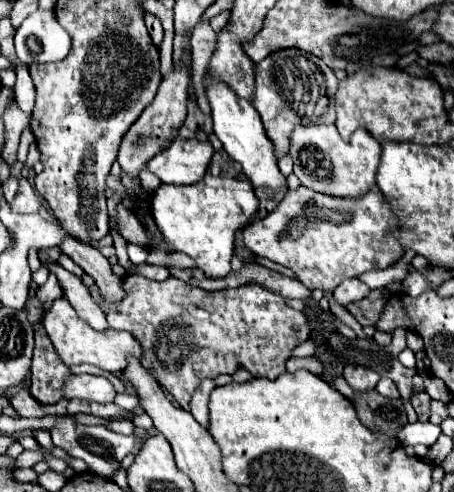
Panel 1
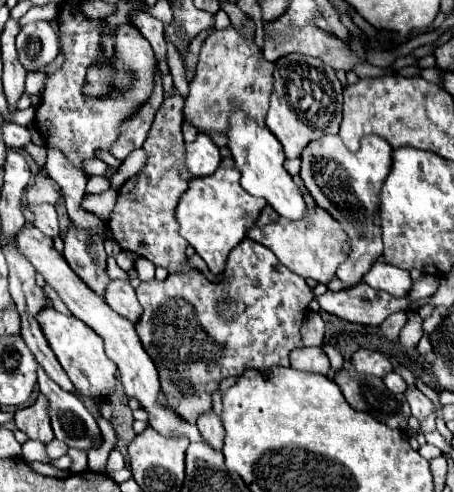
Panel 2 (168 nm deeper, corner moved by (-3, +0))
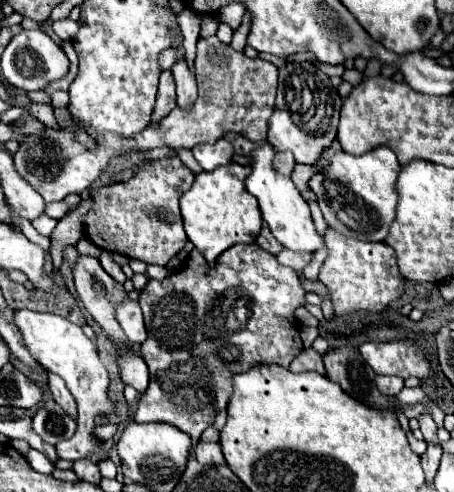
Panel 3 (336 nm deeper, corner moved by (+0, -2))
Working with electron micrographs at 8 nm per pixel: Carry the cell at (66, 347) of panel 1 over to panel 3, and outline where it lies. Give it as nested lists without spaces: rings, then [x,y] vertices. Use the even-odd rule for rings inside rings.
[[[16,310],[14,312],[14,324],[18,326],[24,346],[28,348],[30,356],[48,372],[58,374],[64,378],[68,390],[76,398],[78,404],[78,428],[76,434],[70,440],[64,440],[56,444],[58,456],[66,460],[80,460],[86,456],[98,454],[100,460],[108,458],[108,452],[102,452],[102,440],[94,434],[94,418],[98,414],[110,414],[114,410],[112,402],[108,400],[108,372],[104,364],[98,358],[98,352],[94,344],[88,340],[88,336],[82,332],[80,326],[72,324],[70,320],[58,316],[58,314],[40,314],[32,310]]]

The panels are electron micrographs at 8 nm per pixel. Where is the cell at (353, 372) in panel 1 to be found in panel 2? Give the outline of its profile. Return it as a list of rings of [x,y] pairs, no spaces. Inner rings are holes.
[[[357,350],[351,358],[351,364],[353,364],[355,372],[371,374],[377,378],[383,378],[393,370],[391,362],[383,354],[373,352],[373,350]]]

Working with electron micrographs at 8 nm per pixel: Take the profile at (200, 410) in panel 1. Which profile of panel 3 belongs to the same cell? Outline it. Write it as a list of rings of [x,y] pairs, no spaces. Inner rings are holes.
[[[198,442],[196,460],[200,464],[224,464],[220,444],[218,442]]]

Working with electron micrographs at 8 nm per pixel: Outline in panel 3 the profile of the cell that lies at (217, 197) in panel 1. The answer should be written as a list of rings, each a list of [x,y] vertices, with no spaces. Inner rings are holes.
[[[232,162],[212,172],[202,172],[196,176],[192,188],[184,192],[180,198],[180,210],[182,210],[184,230],[188,234],[188,240],[204,254],[210,266],[230,246],[254,244],[262,228],[258,200],[244,186],[244,180],[248,178],[250,170],[252,170],[250,166],[240,166]]]

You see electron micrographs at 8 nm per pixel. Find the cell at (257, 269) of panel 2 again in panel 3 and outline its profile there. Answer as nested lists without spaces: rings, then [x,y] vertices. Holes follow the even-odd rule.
[[[236,244],[236,246],[232,246],[230,250],[226,250],[222,254],[220,264],[216,264],[214,268],[206,268],[206,260],[204,260],[204,256],[198,250],[192,250],[188,258],[194,258],[194,262],[190,260],[188,266],[184,266],[178,272],[174,272],[174,276],[166,276],[164,280],[152,280],[150,278],[148,284],[146,284],[146,288],[140,292],[140,308],[144,312],[144,322],[146,322],[146,330],[148,330],[148,340],[140,346],[140,354],[142,354],[144,362],[150,368],[150,384],[148,384],[146,392],[138,400],[138,410],[136,410],[134,420],[136,422],[170,422],[176,428],[180,428],[182,432],[186,432],[192,438],[192,446],[196,446],[196,442],[200,440],[200,434],[208,426],[212,426],[216,414],[228,406],[228,400],[232,396],[232,378],[236,374],[240,374],[244,370],[250,370],[256,364],[280,364],[280,366],[288,368],[288,364],[302,352],[302,340],[300,340],[298,328],[294,324],[294,310],[298,306],[304,306],[306,304],[306,300],[304,300],[304,294],[306,292],[302,290],[300,278],[296,276],[296,272],[292,268],[282,266],[276,260],[276,256],[272,256],[270,252],[262,250],[256,244],[248,244],[248,246]]]

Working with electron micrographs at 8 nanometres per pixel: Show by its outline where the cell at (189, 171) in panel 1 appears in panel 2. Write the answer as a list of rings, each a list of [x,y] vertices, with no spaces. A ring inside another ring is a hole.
[[[199,134],[195,142],[185,144],[185,168],[193,178],[211,176],[219,166],[219,148],[207,134]]]

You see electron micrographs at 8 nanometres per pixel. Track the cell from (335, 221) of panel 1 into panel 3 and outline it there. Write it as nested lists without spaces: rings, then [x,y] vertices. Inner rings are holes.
[[[282,250],[276,258],[278,258],[280,264],[284,264],[284,266],[290,266],[290,268],[294,268],[294,270],[304,270],[304,266],[312,260],[312,254],[308,254],[308,252]]]

